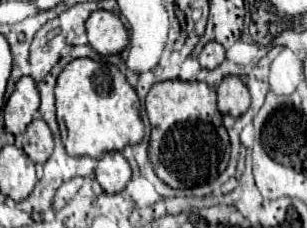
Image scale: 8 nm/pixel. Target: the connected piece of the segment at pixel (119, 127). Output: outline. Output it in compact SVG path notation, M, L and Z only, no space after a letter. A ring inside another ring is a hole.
M88 57L70 61L56 83L56 115L68 155L88 155L100 159L108 151L122 151L126 145L142 141L144 123L136 91L126 83L124 73L110 63Z

